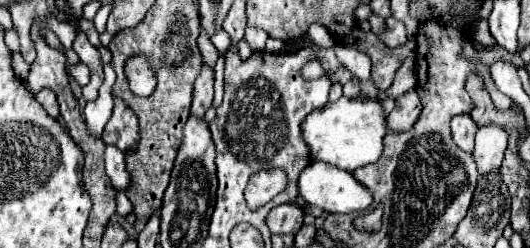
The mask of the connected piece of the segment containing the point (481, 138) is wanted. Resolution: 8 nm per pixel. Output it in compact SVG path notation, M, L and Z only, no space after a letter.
M488 123L478 127L474 161L478 165L478 173L486 175L502 165L504 151L508 147L508 131L498 123Z

